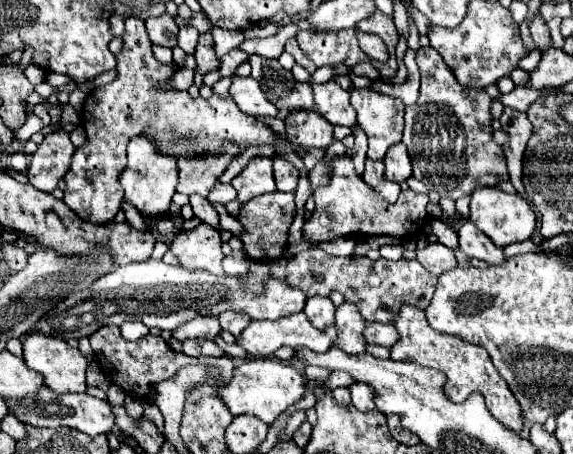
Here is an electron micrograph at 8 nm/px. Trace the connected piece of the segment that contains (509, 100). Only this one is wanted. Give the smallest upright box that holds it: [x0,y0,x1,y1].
[497,86,557,110]

